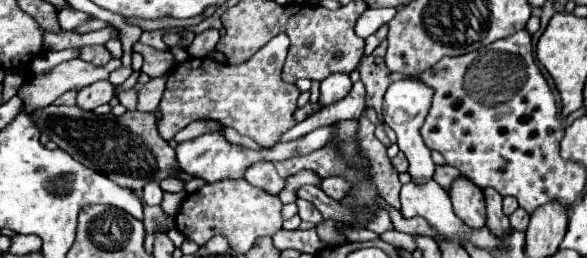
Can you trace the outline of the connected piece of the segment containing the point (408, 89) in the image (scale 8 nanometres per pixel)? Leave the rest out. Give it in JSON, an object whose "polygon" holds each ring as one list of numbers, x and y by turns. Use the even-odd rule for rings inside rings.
{"polygon":[[402,79,402,81,394,81,386,95,384,95,384,103,382,103,382,119,384,123,398,135,398,147,400,151,408,157,408,173,410,173,410,181,412,183,426,183,432,179,434,175,434,161,430,157,430,149,424,145,422,137,420,137,420,127,426,119,426,113,430,109,430,99,432,99,432,89,426,87,424,83,416,81,416,79]]}

